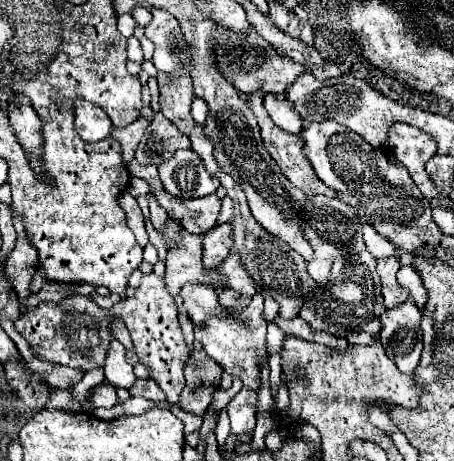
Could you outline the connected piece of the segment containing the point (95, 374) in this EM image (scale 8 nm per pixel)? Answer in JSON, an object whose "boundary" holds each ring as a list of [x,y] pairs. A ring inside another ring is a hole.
{"boundary":[[[96,368],[85,372],[82,380],[78,384],[72,386],[70,390],[74,393],[85,395],[94,385],[102,383],[105,380],[102,368]]]}

